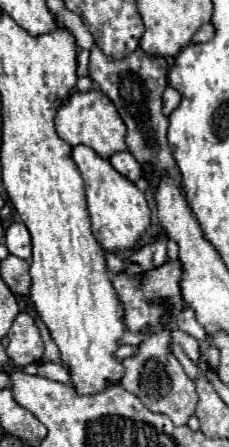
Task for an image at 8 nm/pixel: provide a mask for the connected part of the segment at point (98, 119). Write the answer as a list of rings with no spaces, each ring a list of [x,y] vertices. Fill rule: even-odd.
[[[77,88],[73,90],[73,94],[69,96],[69,100],[57,110],[57,118],[55,118],[55,126],[57,126],[57,134],[69,144],[69,146],[79,146],[85,144],[89,148],[93,148],[101,158],[109,158],[113,152],[123,152],[127,150],[125,144],[125,124],[119,118],[117,110],[113,108],[111,100],[97,88],[89,90],[89,92],[77,92]]]

